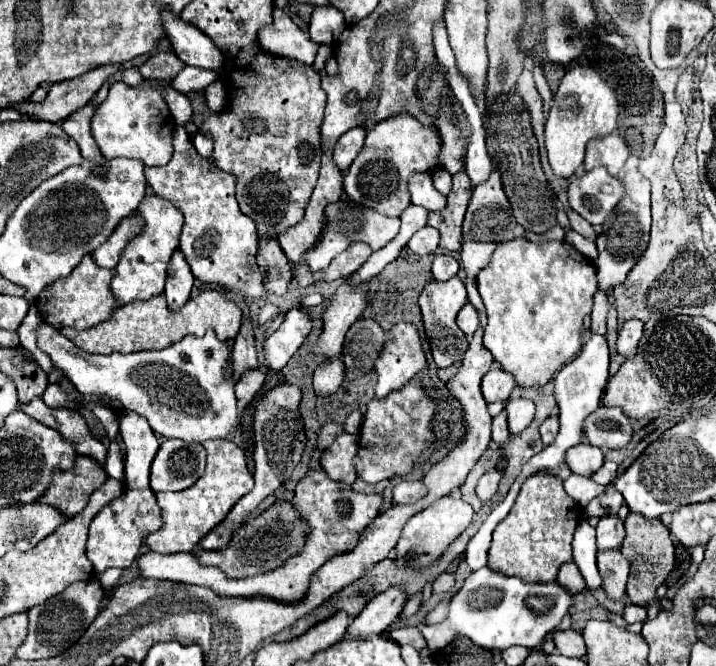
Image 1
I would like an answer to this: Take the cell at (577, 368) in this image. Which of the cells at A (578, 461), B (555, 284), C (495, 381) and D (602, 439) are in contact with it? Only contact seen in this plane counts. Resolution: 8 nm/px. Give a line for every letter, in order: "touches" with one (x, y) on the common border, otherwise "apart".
A: touches (571, 447)
B: touches (570, 360)
C: apart
D: touches (584, 422)

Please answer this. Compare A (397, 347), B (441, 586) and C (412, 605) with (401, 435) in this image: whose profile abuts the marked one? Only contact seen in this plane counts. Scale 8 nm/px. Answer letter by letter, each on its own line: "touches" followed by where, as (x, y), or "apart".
A: touches (396, 390)
B: apart
C: apart

